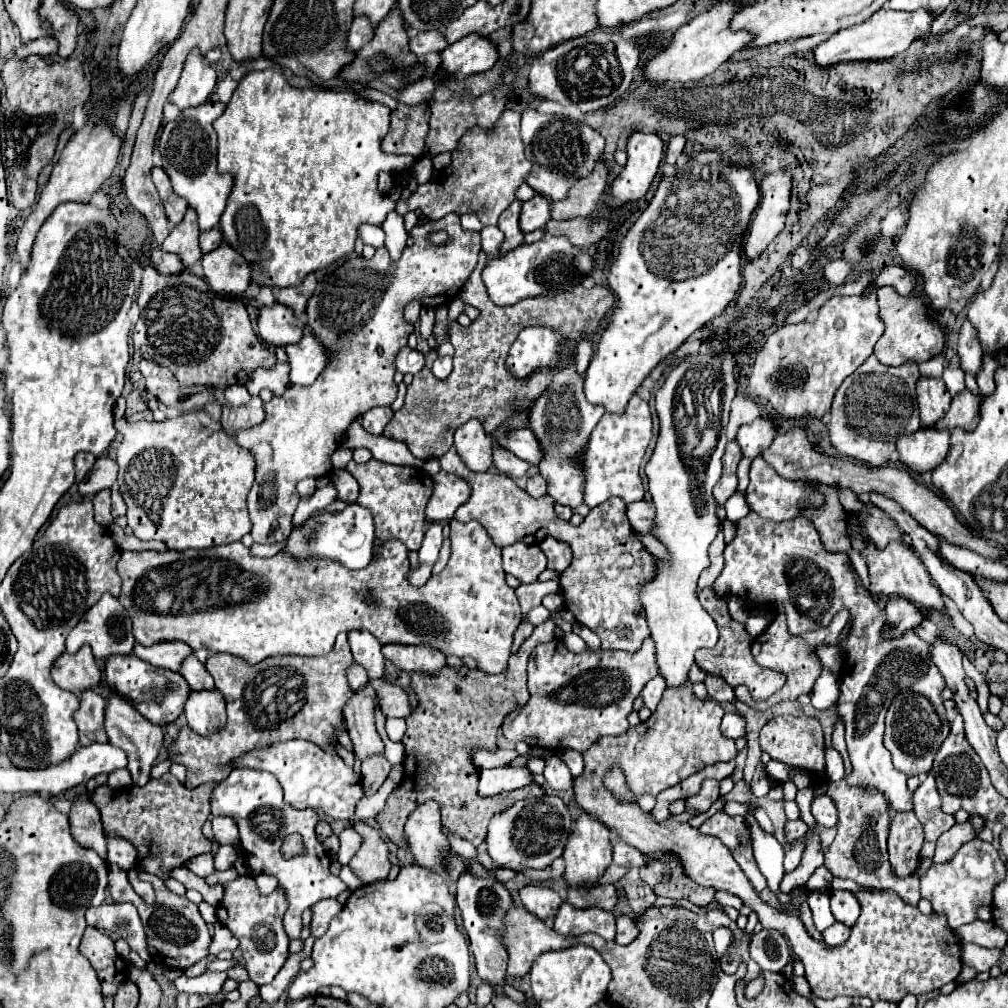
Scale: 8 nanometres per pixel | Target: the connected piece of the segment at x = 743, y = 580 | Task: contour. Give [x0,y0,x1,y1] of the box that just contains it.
[713,512,931,812]

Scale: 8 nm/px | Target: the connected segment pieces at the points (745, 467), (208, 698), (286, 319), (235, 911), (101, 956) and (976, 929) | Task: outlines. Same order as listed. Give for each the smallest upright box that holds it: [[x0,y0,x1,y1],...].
[[739,458,751,492],[185,690,225,736],[257,304,303,346],[217,876,289,986],[79,928,129,998],[955,922,1007,948]]

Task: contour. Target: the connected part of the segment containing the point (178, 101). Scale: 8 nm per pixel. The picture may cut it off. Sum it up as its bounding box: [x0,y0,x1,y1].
[169,50,217,110]

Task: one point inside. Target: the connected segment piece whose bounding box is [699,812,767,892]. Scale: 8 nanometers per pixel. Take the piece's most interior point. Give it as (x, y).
(731, 830)

